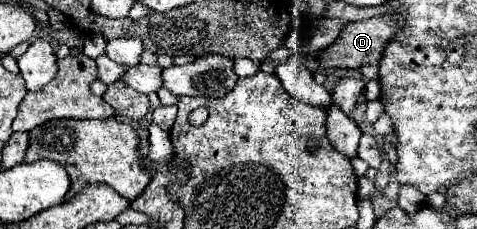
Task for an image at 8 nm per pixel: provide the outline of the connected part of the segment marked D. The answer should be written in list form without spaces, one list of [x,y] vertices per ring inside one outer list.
[[[377,16],[377,18],[345,24],[341,34],[337,36],[337,40],[319,54],[319,64],[323,68],[353,68],[363,78],[377,80],[377,74],[379,74],[377,72],[379,70],[379,56],[383,54],[383,46],[391,40],[391,36],[395,34],[393,30],[397,26],[401,26],[399,20],[389,20],[385,16]]]

